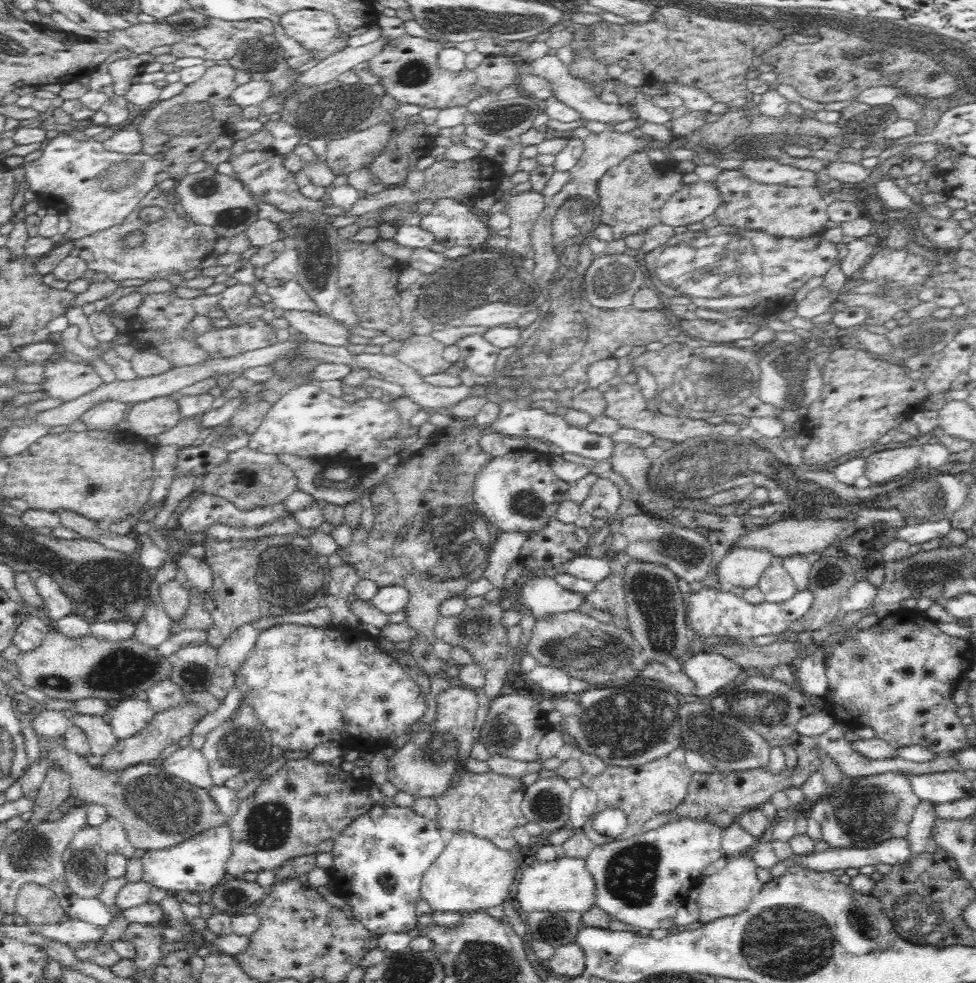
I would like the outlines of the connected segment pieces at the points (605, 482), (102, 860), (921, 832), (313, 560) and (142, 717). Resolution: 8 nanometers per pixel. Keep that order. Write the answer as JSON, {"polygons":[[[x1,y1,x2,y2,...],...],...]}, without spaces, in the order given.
{"polygons":[[[598,478,580,508,588,512,592,518,606,520,616,514,622,500,623,497,614,482,607,478]],[[85,825,68,843,63,852,66,881,74,895,96,898,102,884,109,880,106,874,107,853,102,851,97,827]],[[922,800,916,806,913,817,909,824,908,834,906,839,910,841,911,857,916,858,918,854,924,854,927,842,931,838,932,828,934,828,934,816,935,816,935,805,930,803,928,800]],[[296,533,224,542,206,536,203,545,204,561,213,574,212,586,203,595,206,612,212,617,207,642,215,649,238,627,249,622,284,613,302,613,323,604,332,579,328,557,316,552,308,540]],[[133,697,122,699,109,715,111,730,116,739,122,741,142,732,152,722,155,713,147,701]]]}

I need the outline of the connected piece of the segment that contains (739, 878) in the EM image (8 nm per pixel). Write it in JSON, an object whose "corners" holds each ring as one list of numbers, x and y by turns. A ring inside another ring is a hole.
{"corners":[[752,856,729,858,726,867,718,874,703,878,698,886,700,893,697,897,699,922,708,924,717,918,736,916,748,908,751,900,763,887,756,874,756,864]]}

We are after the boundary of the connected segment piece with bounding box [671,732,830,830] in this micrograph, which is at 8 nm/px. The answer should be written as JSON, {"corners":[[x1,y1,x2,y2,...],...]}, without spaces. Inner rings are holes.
{"corners":[[794,732,791,739,792,746,798,755,798,764,792,772,784,769,780,774,773,774,764,767,733,771,731,774,719,774,719,770,706,770,706,773,696,772,691,775,686,798,671,811,671,814,680,820,694,818,698,821,708,821,724,830,737,821,742,813,761,809,765,803,771,800,771,796,775,792,795,787,800,789,804,782,807,782,809,777,830,759,818,747,815,737,802,736]]}

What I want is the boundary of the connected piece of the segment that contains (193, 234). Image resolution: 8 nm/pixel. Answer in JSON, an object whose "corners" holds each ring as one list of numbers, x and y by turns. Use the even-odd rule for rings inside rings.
{"corners":[[154,186,121,223,74,241,74,250,70,255,82,258,89,270,106,273,107,279,118,282,128,279,163,280,170,275,184,275,197,268,214,253,220,236,214,228,196,224,190,218,178,214,178,210,174,210,174,205,166,199,166,193],[146,206,158,206,165,210,165,214,160,220,146,222,140,219,140,210],[141,231,142,242,123,248,123,239]]}

